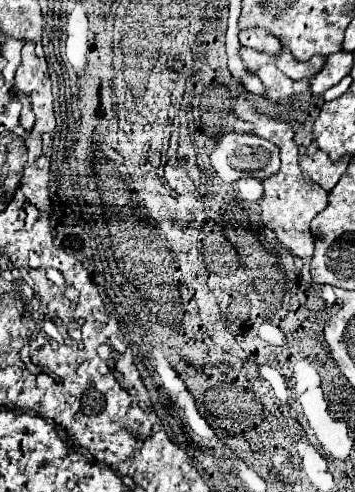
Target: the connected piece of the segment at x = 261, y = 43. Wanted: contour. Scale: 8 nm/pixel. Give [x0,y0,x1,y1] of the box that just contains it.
[239,27,281,55]

